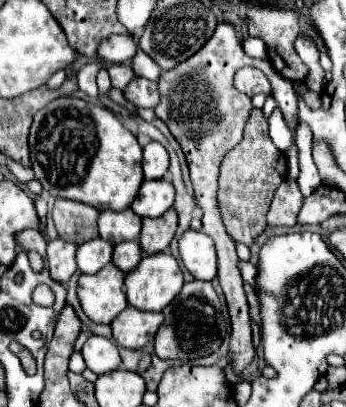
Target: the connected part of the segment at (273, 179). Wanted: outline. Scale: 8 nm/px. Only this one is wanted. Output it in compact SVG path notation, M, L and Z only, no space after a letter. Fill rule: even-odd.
M253 110L243 140L223 158L221 174L219 174L219 206L221 216L227 228L227 234L235 242L251 244L255 236L259 236L267 226L267 212L273 200L273 192L287 178L287 160L285 154L275 148L267 134L267 120L261 110Z

